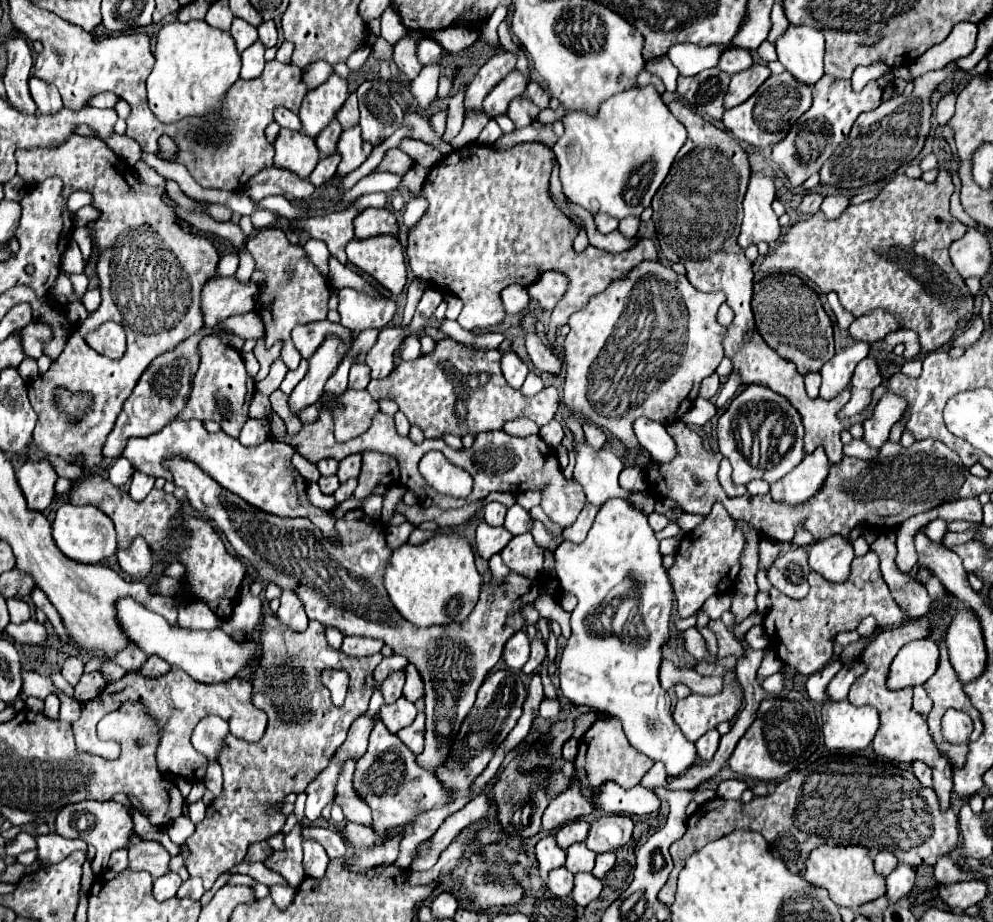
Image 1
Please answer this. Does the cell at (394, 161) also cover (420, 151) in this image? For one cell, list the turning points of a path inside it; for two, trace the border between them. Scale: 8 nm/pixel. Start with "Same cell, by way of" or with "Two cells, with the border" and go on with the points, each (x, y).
Two cells, with the border (397, 147), (398, 149), (401, 149), (401, 151), (409, 155), (409, 157), (413, 159), (415, 164)

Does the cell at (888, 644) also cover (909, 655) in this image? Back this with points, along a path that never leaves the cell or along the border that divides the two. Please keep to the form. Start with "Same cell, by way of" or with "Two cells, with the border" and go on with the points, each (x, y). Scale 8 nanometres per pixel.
Two cells, with the border (913, 688), (906, 687), (891, 690), (887, 686), (887, 676), (889, 675), (892, 661), (894, 661), (904, 645), (918, 639), (928, 638)

